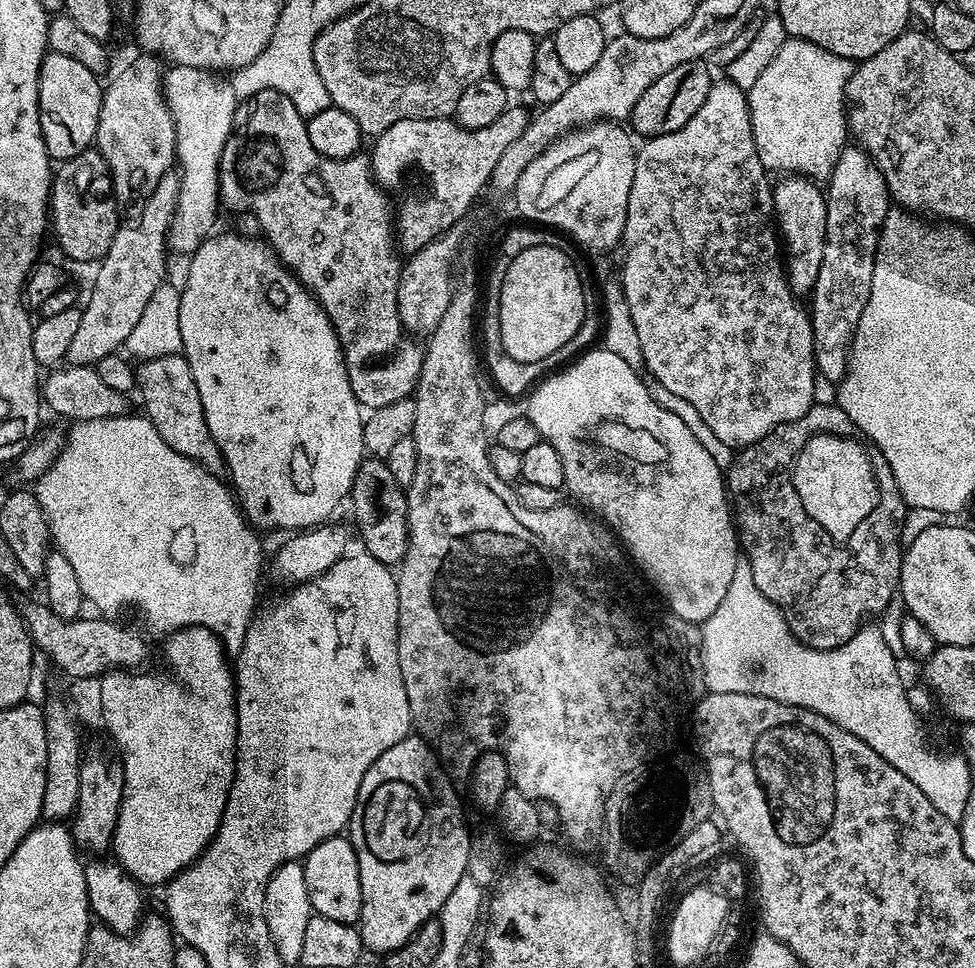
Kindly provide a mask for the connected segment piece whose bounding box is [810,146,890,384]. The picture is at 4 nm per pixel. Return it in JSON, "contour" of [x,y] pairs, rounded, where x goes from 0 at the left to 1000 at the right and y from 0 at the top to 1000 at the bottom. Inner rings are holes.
{"contour":[[[868,151],[847,187],[845,274],[843,279],[839,279],[839,291],[831,303],[838,385],[854,397],[865,393],[870,380],[880,329],[884,329],[884,320],[888,320],[888,312],[892,308],[903,236],[912,218],[911,193],[901,171],[885,153]]]}

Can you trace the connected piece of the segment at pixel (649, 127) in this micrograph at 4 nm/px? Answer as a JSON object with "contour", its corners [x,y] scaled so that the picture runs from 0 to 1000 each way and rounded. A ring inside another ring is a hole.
{"contour":[[[721,61],[699,64],[691,68],[691,72],[683,72],[679,81],[675,81],[667,89],[663,89],[663,97],[650,105],[650,114],[646,121],[646,132],[653,142],[668,143],[699,134],[712,118],[716,118],[716,110],[724,105],[724,97],[728,97],[732,79]]]}

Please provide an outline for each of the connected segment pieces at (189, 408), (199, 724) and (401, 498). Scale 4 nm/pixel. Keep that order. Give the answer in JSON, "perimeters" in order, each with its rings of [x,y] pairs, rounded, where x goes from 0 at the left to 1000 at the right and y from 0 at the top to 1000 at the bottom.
{"perimeters":[[[[188,366],[143,373],[139,380],[139,401],[148,416],[147,429],[151,430],[158,444],[166,448],[170,461],[203,477],[212,488],[225,489],[230,483],[224,457],[219,457],[215,440],[211,440],[207,411],[203,411],[203,398],[199,396],[199,386],[195,386],[193,371]]],[[[182,649],[175,654],[172,670],[168,678],[181,697],[159,698],[156,694],[144,694],[148,692],[112,692],[102,699],[103,707],[103,731],[107,735],[107,748],[115,759],[117,768],[123,772],[121,784],[127,790],[127,823],[123,830],[123,840],[119,856],[115,863],[114,883],[120,893],[145,915],[151,913],[171,914],[184,901],[194,897],[198,890],[211,878],[213,871],[222,865],[224,853],[228,849],[228,841],[232,837],[232,824],[238,811],[238,805],[242,803],[242,759],[244,758],[244,746],[242,745],[242,705],[239,691],[236,689],[235,679],[214,649]]],[[[377,473],[370,478],[361,499],[359,521],[360,517],[372,569],[393,583],[409,584],[418,567],[418,513],[411,500],[404,498],[404,490],[393,474]]]]}

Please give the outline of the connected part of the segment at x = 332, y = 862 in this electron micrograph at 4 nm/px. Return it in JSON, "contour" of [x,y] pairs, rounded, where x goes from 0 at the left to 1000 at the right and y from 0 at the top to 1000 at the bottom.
{"contour":[[[356,863],[339,864],[316,883],[311,885],[312,906],[314,919],[318,924],[318,936],[323,945],[338,948],[343,952],[368,956],[369,941],[371,940],[371,915],[369,914],[369,900],[367,886],[363,882],[363,874],[358,870]]]}

